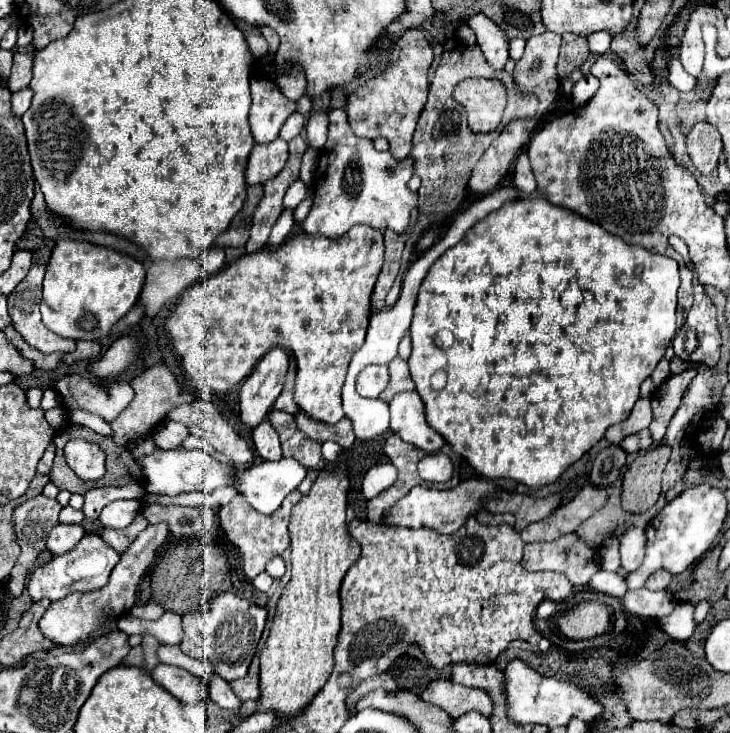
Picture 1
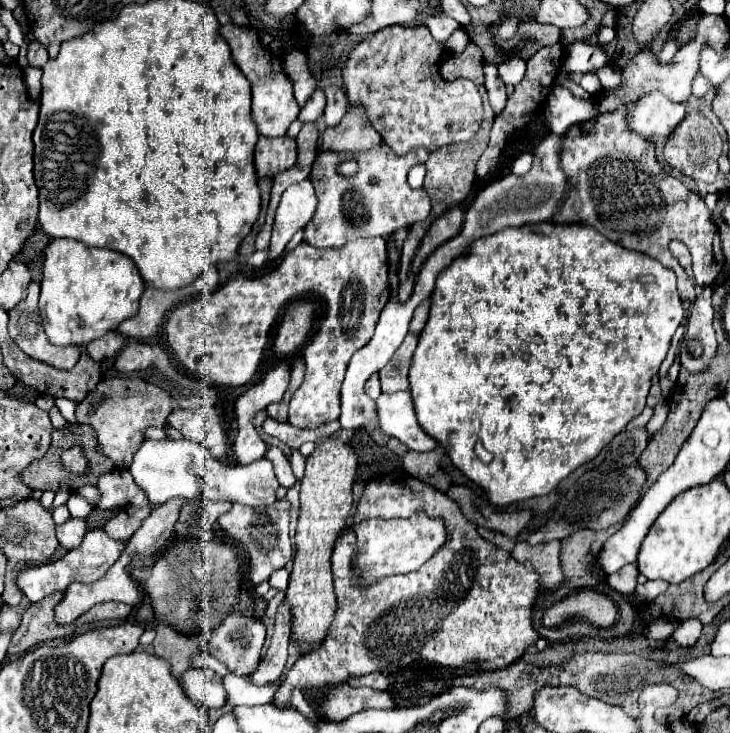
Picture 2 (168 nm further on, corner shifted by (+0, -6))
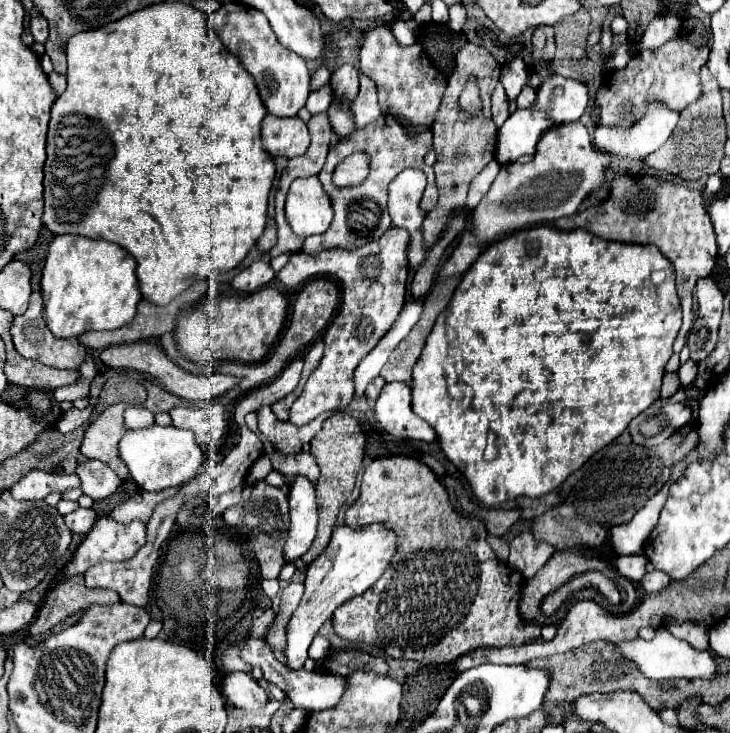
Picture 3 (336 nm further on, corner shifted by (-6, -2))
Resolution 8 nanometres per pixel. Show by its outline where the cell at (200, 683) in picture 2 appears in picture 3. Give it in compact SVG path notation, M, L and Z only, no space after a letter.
M227 673L221 689L229 703L239 709L259 711L269 701L269 693L259 681L251 677L251 673Z

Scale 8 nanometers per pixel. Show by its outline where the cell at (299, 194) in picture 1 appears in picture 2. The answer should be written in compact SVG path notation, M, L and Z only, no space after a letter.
M309 179L289 187L283 193L281 203L277 207L277 215L275 215L269 261L279 259L279 255L283 253L285 245L291 241L295 231L305 227L311 221L315 213L315 205L317 205L317 197Z

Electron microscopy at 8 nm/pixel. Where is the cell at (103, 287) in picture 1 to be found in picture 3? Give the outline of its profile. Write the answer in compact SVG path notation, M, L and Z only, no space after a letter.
M57 235L47 251L43 277L41 277L41 295L43 295L43 311L45 321L55 337L79 337L87 331L109 331L119 329L135 317L137 303L141 301L137 275L135 275L135 259L127 255L127 251L119 245L107 241L95 241L81 235Z

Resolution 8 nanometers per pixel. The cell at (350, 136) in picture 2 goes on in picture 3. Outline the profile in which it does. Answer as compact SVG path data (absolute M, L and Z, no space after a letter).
M359 73L359 81L361 81L361 89L359 89L359 95L355 97L355 103L353 103L353 109L355 109L353 115L355 115L357 129L361 129L367 123L371 123L373 119L381 117L375 83L369 81L363 73Z

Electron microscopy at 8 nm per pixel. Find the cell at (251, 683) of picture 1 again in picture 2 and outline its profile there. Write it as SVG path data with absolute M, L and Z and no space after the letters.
M281 603L277 609L277 619L275 619L275 633L271 637L271 645L261 659L259 667L255 673L249 675L249 681L255 685L269 685L279 679L283 673L285 661L287 661L287 647L289 647L289 607L287 603Z

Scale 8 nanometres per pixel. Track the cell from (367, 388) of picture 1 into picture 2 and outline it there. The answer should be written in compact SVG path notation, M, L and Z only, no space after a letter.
M373 373L367 383L365 383L365 393L371 397L371 399L379 399L381 395L381 383L379 383L379 373Z

